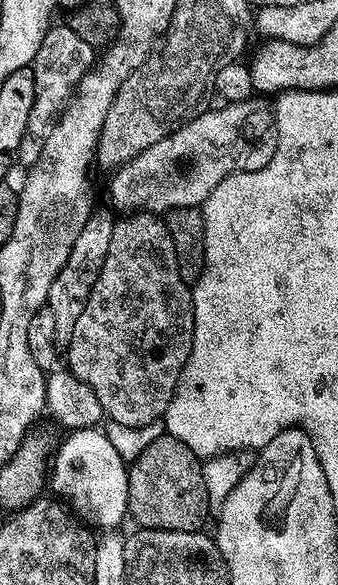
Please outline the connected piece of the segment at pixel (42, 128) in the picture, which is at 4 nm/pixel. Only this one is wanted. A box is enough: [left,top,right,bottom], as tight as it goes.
[16,26,96,165]

